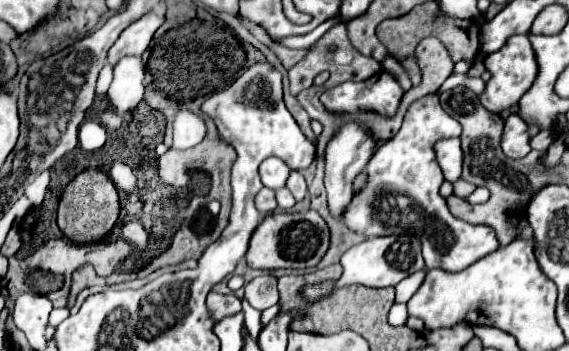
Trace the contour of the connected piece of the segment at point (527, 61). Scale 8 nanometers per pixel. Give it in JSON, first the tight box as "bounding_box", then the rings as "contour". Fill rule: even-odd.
{"bounding_box":[478,35,538,113],"contour":[[[528,35],[510,37],[502,49],[498,49],[496,53],[490,53],[484,59],[484,67],[492,77],[490,77],[490,81],[486,81],[486,87],[478,95],[478,99],[480,99],[482,107],[486,107],[490,113],[502,113],[502,111],[514,107],[520,101],[520,97],[530,89],[530,85],[534,83],[534,79],[538,75],[536,55],[534,55]]]}

